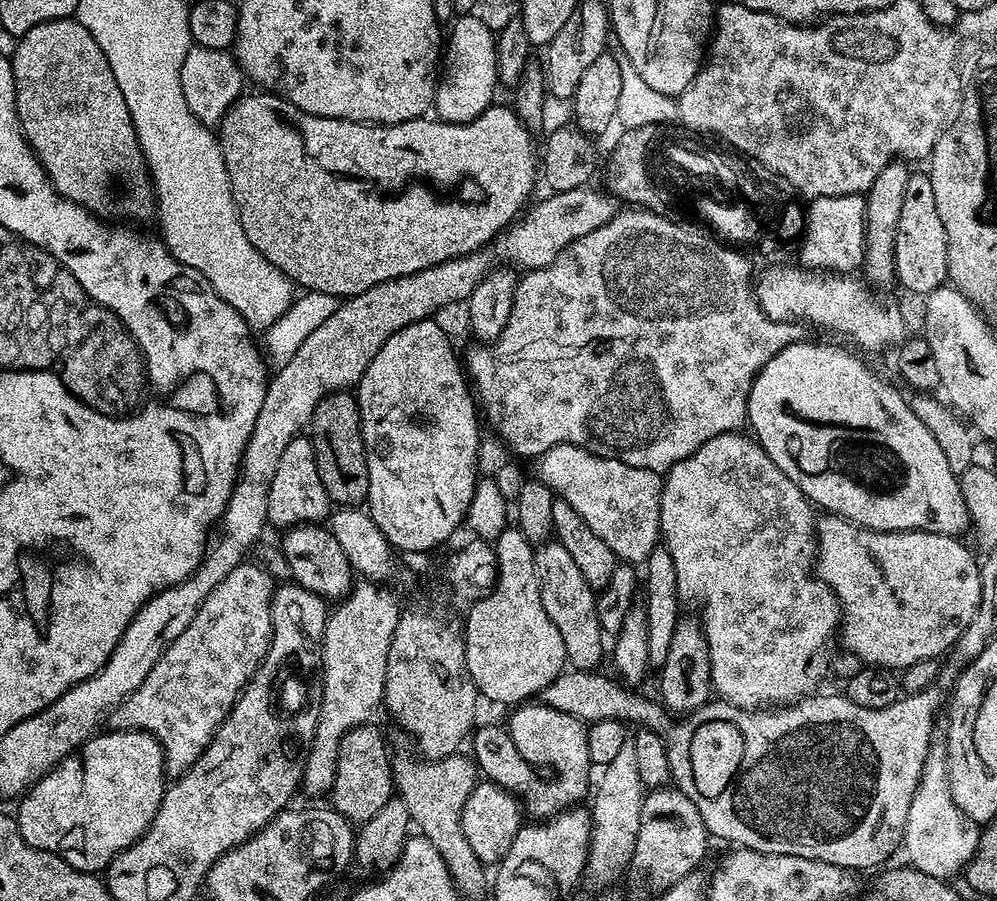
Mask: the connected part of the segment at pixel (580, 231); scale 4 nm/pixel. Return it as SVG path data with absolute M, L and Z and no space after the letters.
M585 186L548 194L548 197L541 204L534 205L535 203L533 203L523 213L522 218L517 219L495 241L494 249L496 248L497 254L502 259L517 264L517 266L512 265L517 269L531 270L546 267L567 245L586 234L590 234L590 230L598 230L598 226L606 226L606 222L610 222L616 217L617 198L601 192L595 192L592 186Z

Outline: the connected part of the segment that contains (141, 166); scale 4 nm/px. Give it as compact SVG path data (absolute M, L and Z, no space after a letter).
M75 18L42 22L16 40L10 59L20 129L48 180L56 187L56 193L101 218L121 216L124 219L121 221L132 222L128 220L144 220L153 215L156 212L154 185L136 141L130 112L126 110L118 82L114 82L114 70L110 70L110 62L106 62L106 54L102 54L90 30Z

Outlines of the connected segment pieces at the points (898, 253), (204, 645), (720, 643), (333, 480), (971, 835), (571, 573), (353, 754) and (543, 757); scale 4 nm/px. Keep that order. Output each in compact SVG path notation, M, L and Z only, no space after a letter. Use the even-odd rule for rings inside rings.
M913 171L906 182L897 238L894 242L894 266L895 279L908 292L927 294L935 288L945 287L948 280L946 226L942 218L938 218L938 205L934 203L934 186L923 171Z
M245 562L234 570L230 570L230 574L226 574L226 578L217 586L215 590L202 602L202 606L198 610L198 614L194 614L194 620L186 626L186 630L182 630L182 634L178 634L178 638L174 638L174 642L169 644L167 648L150 670L146 674L146 678L140 686L121 702L116 705L110 713L111 727L116 730L131 730L134 732L149 732L151 736L155 736L158 743L164 751L164 770L169 777L175 778L184 775L189 768L194 766L194 762L198 762L198 758L206 750L206 746L216 737L216 732L220 729L220 723L224 721L224 717L230 714L230 710L234 706L236 699L240 697L244 687L248 684L248 680L258 670L260 663L264 660L264 655L268 652L268 644L272 641L272 594L274 591L274 583L268 577L268 572L264 568L259 568L256 564Z
M743 431L723 432L714 438L710 438L710 442L703 444L698 450L694 450L694 454L690 454L686 458L682 458L676 465L669 468L663 477L663 488L661 490L660 502L660 536L662 537L663 547L667 548L670 558L674 558L674 570L678 578L677 590L679 599L686 602L692 595L697 592L700 600L704 603L704 616L702 615L702 625L706 642L709 644L710 666L712 667L711 687L714 689L715 695L721 701L727 702L733 706L784 706L789 702L795 702L809 694L815 693L821 687L822 681L812 676L812 670L806 668L806 658L798 652L792 650L792 646L764 646L764 642L768 642L768 636L772 634L768 628L774 620L770 620L768 616L772 612L776 612L776 600L774 596L770 596L770 592L766 592L766 580L808 580L814 574L814 533L816 531L817 517L812 516L814 513L813 505L800 487L794 482L790 482L790 478L786 478L786 474L782 474L782 470L778 470L778 466L774 466L774 462L766 454L766 450L751 435L743 436ZM742 580L754 580L754 588L752 594L744 594L742 596ZM758 612L764 612L762 620L758 620Z
M351 391L334 392L318 402L310 421L310 439L318 462L318 478L322 478L329 501L345 508L363 505L368 498L368 459L360 433L360 411Z
M929 751L914 798L910 802L910 814L906 818L903 851L908 851L907 863L913 868L930 874L930 878L951 881L965 871L979 844L981 829L965 818L948 793L946 756L943 751Z
M553 538L535 549L536 577L538 590L542 594L542 606L546 614L550 614L550 622L558 626L558 634L562 634L562 642L566 646L566 660L576 670L596 670L601 666L600 659L605 658L605 629L601 628L596 613L597 593L582 578L582 570L578 570L574 558L570 558L566 546Z
M369 722L354 726L354 730L350 730L342 738L342 746L338 746L338 762L330 804L337 814L356 826L374 818L378 810L394 796L392 760L388 756L388 744L374 725L375 723Z
M524 702L513 707L511 712L512 717L506 721L506 727L518 754L522 754L522 758L526 758L526 762L533 766L549 764L555 775L560 776L560 784L564 784L564 792L568 792L568 800L571 804L575 805L583 801L580 799L584 795L587 797L590 792L588 728L585 721L557 708L551 708L543 702Z

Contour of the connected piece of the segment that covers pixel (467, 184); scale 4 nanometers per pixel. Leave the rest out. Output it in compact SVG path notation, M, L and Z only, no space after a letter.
M241 95L225 113L218 125L220 150L226 162L232 197L246 238L255 246L258 254L262 254L299 287L301 284L301 289L309 292L325 292L337 298L357 296L387 280L409 276L456 256L465 256L467 252L479 252L491 245L517 219L529 203L528 191L532 183L538 180L538 148L532 145L533 133L512 108L491 106L481 116L465 124L447 124L439 118L407 120L401 124L359 124L353 120L335 120L302 111L295 113L295 120L291 116L293 107L283 96L260 95L264 96Z

